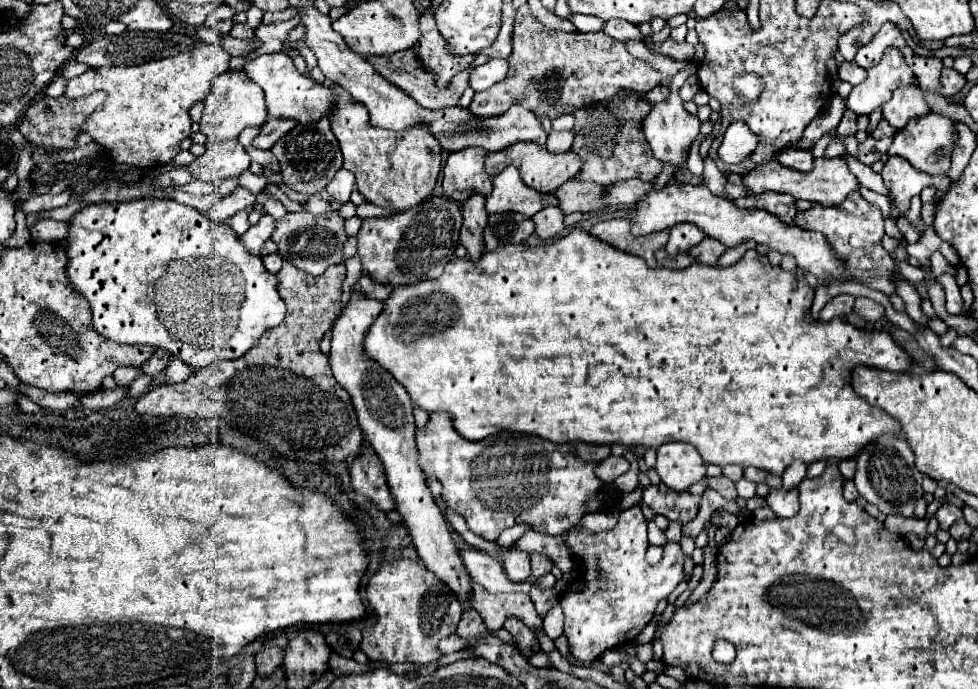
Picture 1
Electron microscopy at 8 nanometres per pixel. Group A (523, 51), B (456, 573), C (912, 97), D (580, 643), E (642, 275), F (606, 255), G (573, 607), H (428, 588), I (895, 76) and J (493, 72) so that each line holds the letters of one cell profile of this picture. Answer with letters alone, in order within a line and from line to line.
A
B
C
D G
E F
H
I
J

